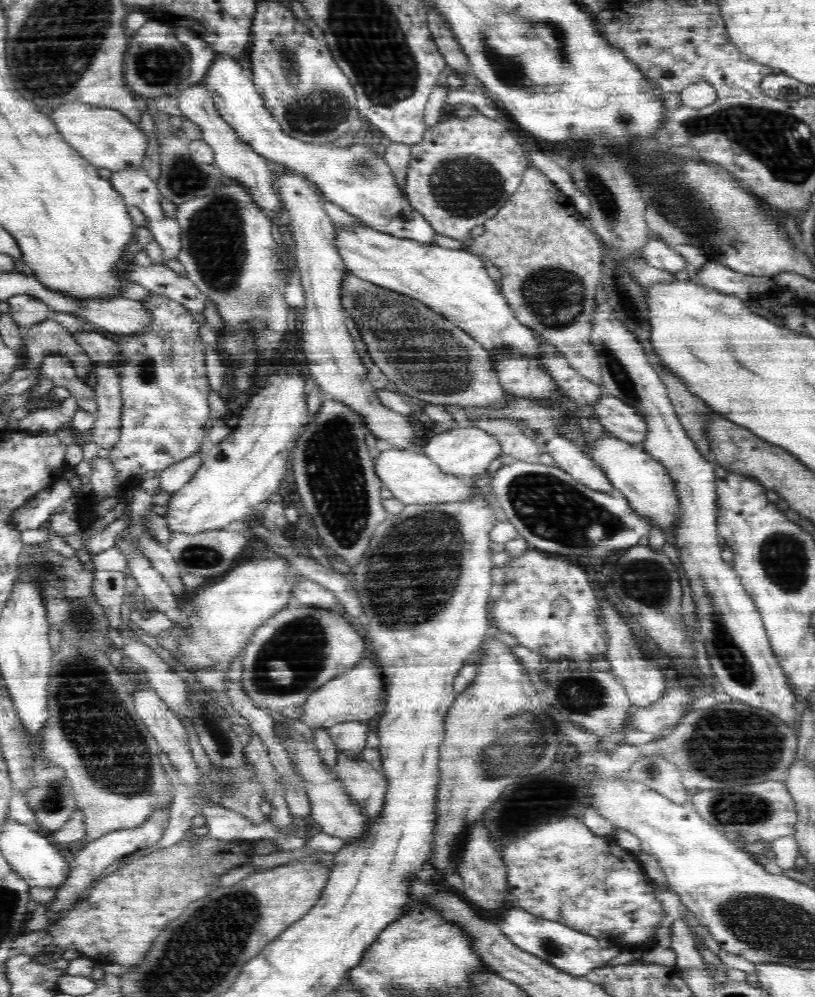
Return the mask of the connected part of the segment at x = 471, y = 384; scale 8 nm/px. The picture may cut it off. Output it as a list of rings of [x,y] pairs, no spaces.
[[[347,270],[342,305],[347,316],[356,321],[374,364],[404,394],[460,408],[510,406],[513,397],[498,381],[489,353],[466,331],[422,302],[364,281]]]

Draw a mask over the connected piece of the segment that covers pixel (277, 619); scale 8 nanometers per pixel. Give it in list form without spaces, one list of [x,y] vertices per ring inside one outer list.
[[[290,600],[282,610],[272,614],[262,626],[258,626],[251,635],[250,644],[245,648],[243,655],[243,670],[241,685],[246,696],[252,700],[254,706],[267,710],[284,710],[290,706],[301,706],[315,690],[324,686],[338,675],[350,670],[351,666],[358,664],[364,656],[364,640],[356,634],[356,630],[340,616],[341,609],[334,614],[318,606],[294,606],[296,600]]]

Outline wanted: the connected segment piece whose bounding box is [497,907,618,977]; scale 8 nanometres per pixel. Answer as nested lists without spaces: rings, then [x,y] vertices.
[[[522,908],[506,909],[505,913],[499,914],[497,921],[500,923],[504,936],[510,942],[575,977],[586,976],[595,968],[604,966],[618,954],[614,946],[600,947],[596,937],[578,932],[559,922],[538,918]]]

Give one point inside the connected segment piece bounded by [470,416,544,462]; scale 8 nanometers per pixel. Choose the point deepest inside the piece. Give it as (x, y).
(514, 441)

